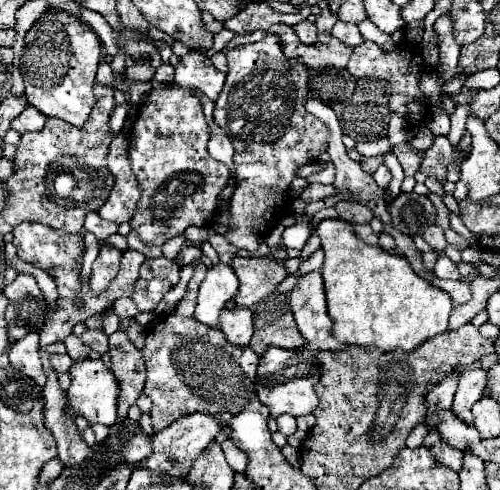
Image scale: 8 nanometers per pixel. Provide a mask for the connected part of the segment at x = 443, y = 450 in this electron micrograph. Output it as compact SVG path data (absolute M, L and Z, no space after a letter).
M430 431L428 437L424 439L424 445L432 451L432 457L446 465L446 467L452 467L454 471L460 471L460 463L462 463L462 451L456 449L456 447L450 447L448 443L442 441L442 437L438 435L438 431Z

